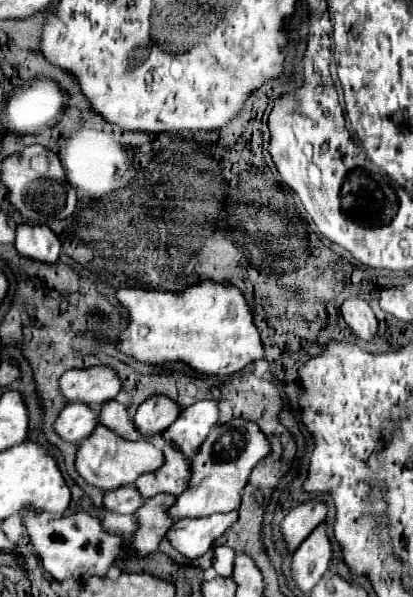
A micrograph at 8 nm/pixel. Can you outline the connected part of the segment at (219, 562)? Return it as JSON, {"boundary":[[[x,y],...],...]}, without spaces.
{"boundary":[[[212,546],[214,550],[214,558],[212,558],[212,568],[216,570],[218,576],[228,578],[232,572],[232,558],[236,556],[232,548],[228,546]]]}

